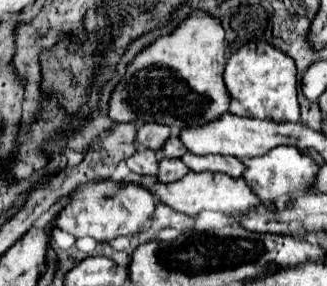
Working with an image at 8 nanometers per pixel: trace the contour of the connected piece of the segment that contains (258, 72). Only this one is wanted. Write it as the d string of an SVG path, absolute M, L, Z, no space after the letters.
M247 42L229 56L225 68L225 84L231 94L229 112L275 122L299 122L297 104L297 68L295 62L267 42Z

